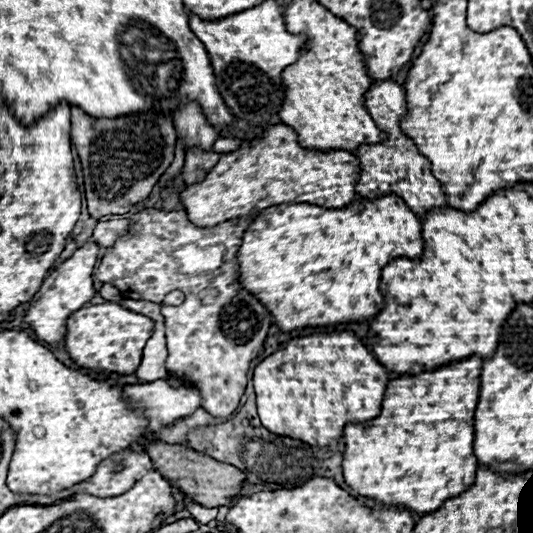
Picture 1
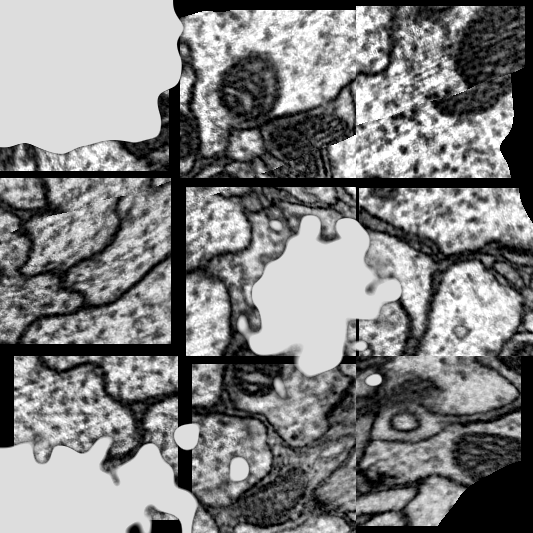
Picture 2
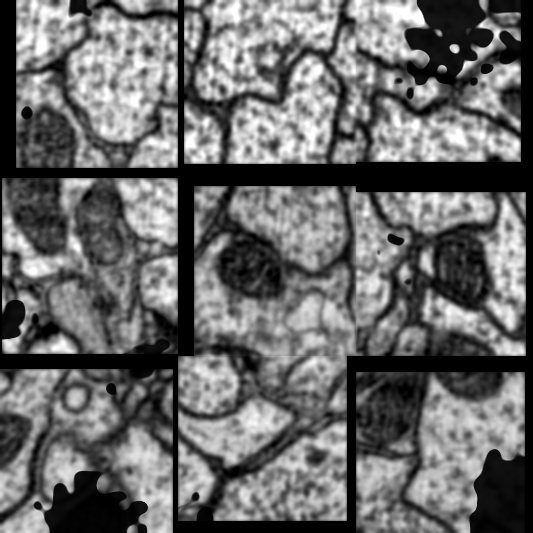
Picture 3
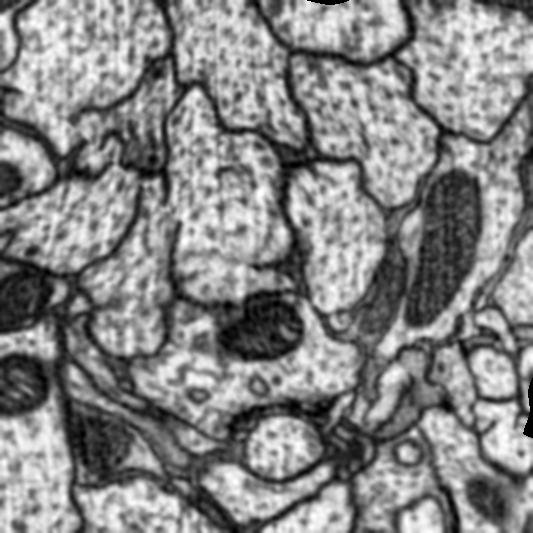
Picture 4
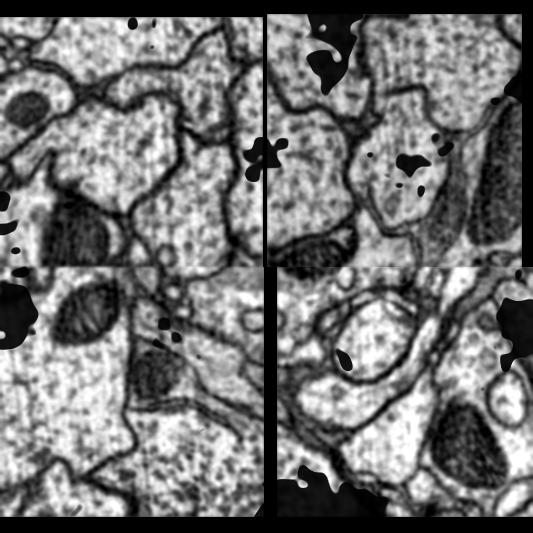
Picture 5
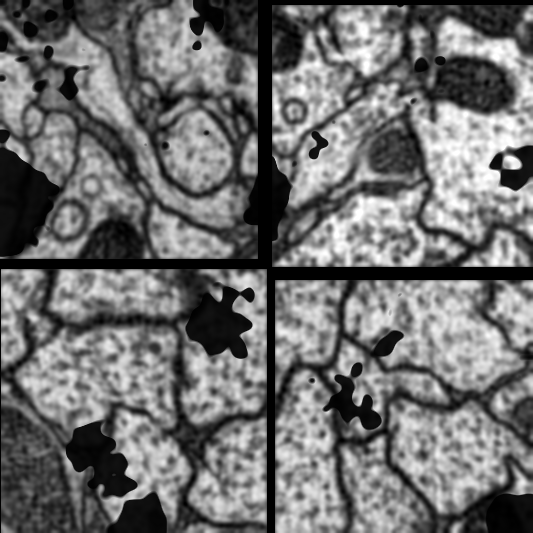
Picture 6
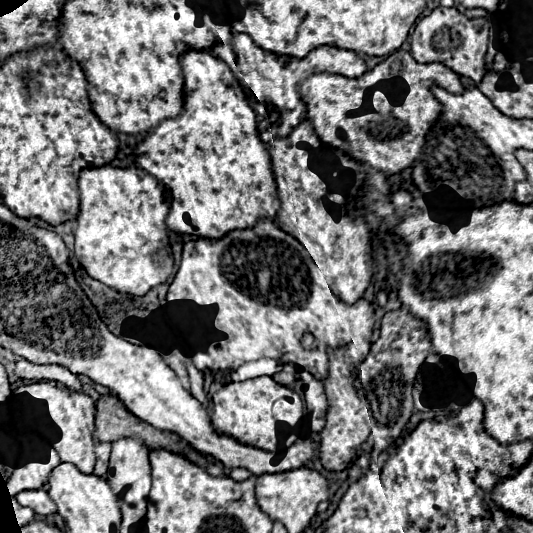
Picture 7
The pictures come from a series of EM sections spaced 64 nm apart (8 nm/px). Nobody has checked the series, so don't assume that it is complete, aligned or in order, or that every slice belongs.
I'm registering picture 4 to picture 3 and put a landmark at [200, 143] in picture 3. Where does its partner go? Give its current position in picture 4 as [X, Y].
[309, 201]

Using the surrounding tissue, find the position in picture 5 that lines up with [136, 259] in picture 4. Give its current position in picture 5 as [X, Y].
[181, 212]

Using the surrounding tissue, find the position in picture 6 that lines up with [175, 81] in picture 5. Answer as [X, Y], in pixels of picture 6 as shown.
[392, 388]

